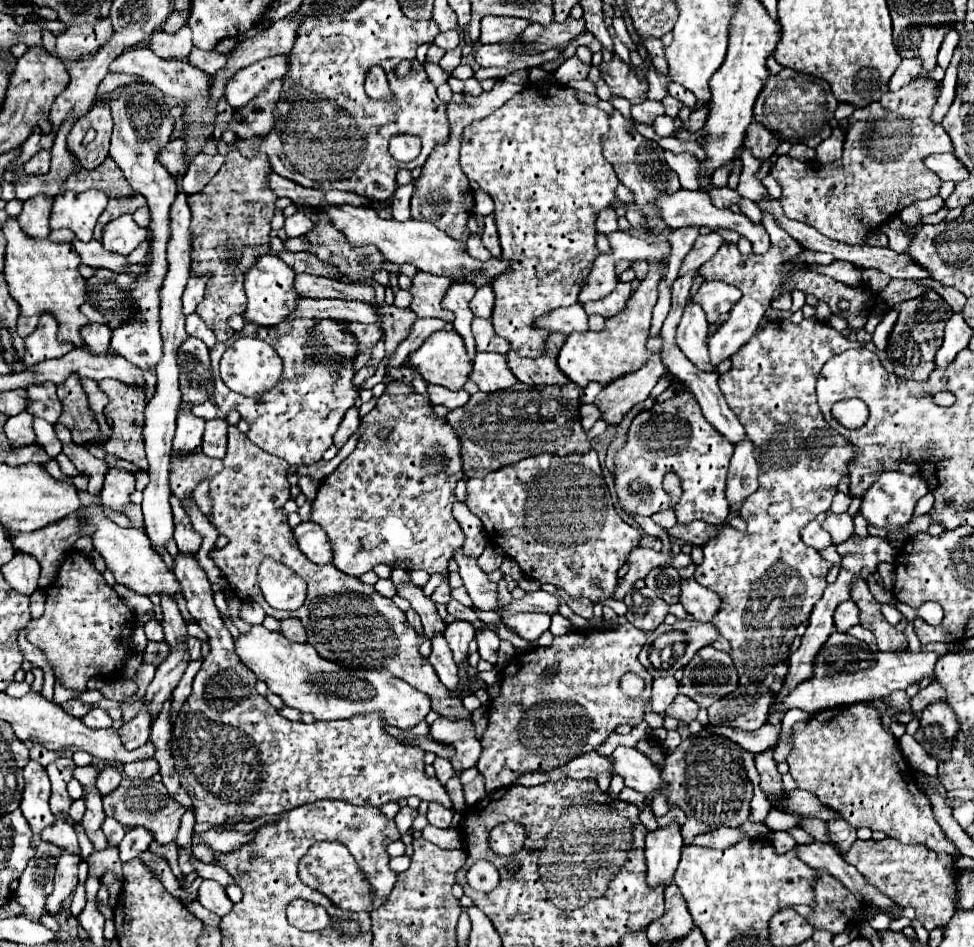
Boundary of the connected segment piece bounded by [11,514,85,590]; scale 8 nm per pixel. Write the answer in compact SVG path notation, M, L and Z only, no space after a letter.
M75 514L59 520L59 524L49 524L47 528L39 528L39 532L15 532L11 534L11 542L17 550L29 552L41 564L39 590L45 590L55 582L57 570L61 562L73 550L77 538L85 534L83 526L79 526L79 518Z

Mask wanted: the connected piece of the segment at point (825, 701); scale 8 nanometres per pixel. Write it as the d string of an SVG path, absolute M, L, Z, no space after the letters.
M835 632L829 636L829 640L823 644L815 658L815 672L811 680L805 680L799 684L781 704L783 710L789 708L801 708L811 714L827 708L835 708L841 704L855 704L865 700L875 700L891 694L893 690L905 690L911 684L919 684L925 676L929 676L935 682L935 664L941 656L937 652L875 652L871 654L865 648L865 642Z

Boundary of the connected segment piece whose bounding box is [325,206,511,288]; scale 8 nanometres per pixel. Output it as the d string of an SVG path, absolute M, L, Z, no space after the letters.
M331 206L325 208L327 214L331 216L333 224L347 236L347 240L355 246L365 246L365 244L375 244L385 260L395 262L395 264L413 264L419 270L437 274L437 276L447 276L451 280L461 280L461 282L469 282L475 284L475 288L487 286L491 284L499 274L505 272L505 268L511 264L509 260L501 260L501 258L489 258L487 262L475 260L469 256L467 248L463 242L447 236L443 230L435 228L435 224L431 222L419 222L419 220L383 220L379 218L375 208L367 208L367 206Z

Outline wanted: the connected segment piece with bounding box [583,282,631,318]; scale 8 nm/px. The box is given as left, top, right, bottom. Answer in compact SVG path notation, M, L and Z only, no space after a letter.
M619 282L617 288L609 296L605 296L603 300L587 302L587 304L583 304L583 308L587 314L599 314L603 318L611 318L611 316L617 316L619 312L625 310L629 296L631 296L631 284Z

